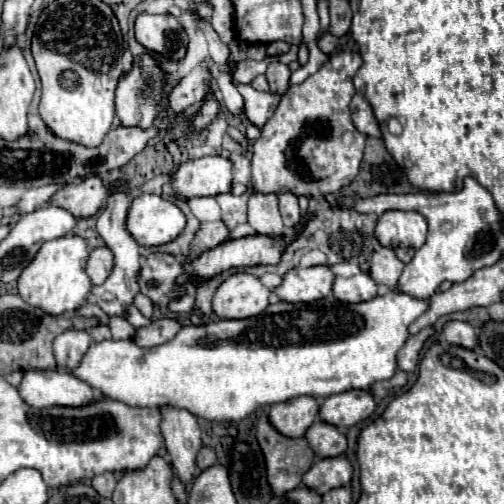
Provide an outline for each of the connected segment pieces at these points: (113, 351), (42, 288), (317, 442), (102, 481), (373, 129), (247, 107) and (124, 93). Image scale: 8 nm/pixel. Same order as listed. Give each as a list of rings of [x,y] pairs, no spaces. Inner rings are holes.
[[[390,291],[388,295],[374,297],[364,303],[354,303],[354,309],[352,305],[336,299],[318,299],[304,305],[280,301],[276,305],[268,305],[260,317],[220,319],[198,327],[184,327],[172,341],[152,349],[138,347],[132,339],[92,343],[80,365],[72,369],[72,375],[98,389],[104,397],[132,407],[172,405],[210,421],[242,421],[258,407],[300,395],[326,399],[350,389],[370,389],[376,381],[390,379],[398,371],[396,355],[410,337],[408,327],[424,311],[428,311],[426,299],[400,291]],[[256,331],[262,331],[262,339],[256,337]]]
[[[64,235],[44,243],[34,261],[18,277],[18,293],[24,301],[28,301],[34,307],[40,307],[50,315],[76,311],[86,303],[92,289],[92,281],[88,281],[88,275],[84,273],[88,253],[90,249],[86,239],[78,235]]]
[[[316,419],[304,437],[318,457],[336,457],[342,455],[348,447],[344,433],[336,425],[330,425],[322,419]]]
[[[102,473],[92,479],[92,487],[102,495],[102,497],[112,497],[112,491],[116,487],[116,477],[112,473]]]
[[[356,93],[352,97],[350,109],[352,109],[352,121],[360,133],[364,133],[368,137],[378,137],[378,139],[382,137],[382,131],[380,131],[376,117],[374,117],[374,111],[362,93]]]
[[[238,85],[238,91],[244,97],[244,115],[258,129],[262,129],[266,125],[266,121],[276,111],[276,105],[282,101],[280,93],[270,93],[270,91],[260,93],[260,91],[252,89],[250,85]]]
[[[142,53],[140,59],[132,63],[132,69],[120,75],[118,87],[116,87],[116,115],[120,119],[120,125],[138,127],[138,129],[150,129],[164,113],[164,69],[154,59],[152,53]]]

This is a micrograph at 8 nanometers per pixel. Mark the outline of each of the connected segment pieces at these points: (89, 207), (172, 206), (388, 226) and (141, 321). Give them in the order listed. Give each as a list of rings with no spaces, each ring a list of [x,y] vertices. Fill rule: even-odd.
[[[92,175],[82,179],[78,185],[62,187],[50,203],[68,209],[74,217],[92,217],[104,207],[108,193],[110,187],[100,177]]]
[[[142,193],[132,199],[126,227],[138,245],[164,245],[182,233],[186,215],[176,203],[160,195]]]
[[[386,211],[376,225],[376,239],[384,247],[422,247],[428,221],[418,211]]]
[[[134,305],[128,307],[128,323],[134,327],[134,329],[142,329],[142,327],[148,327],[150,325],[150,319],[146,319]]]

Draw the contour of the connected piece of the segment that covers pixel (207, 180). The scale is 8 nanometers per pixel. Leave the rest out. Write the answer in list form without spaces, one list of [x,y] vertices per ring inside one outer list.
[[[208,155],[194,161],[186,161],[170,175],[170,185],[182,197],[204,197],[232,191],[234,163],[228,157]]]

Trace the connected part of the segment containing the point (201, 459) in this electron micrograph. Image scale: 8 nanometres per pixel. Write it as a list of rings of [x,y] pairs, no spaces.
[[[202,447],[200,453],[198,453],[196,463],[198,463],[200,469],[208,469],[208,467],[212,467],[216,463],[216,453],[210,447]]]

